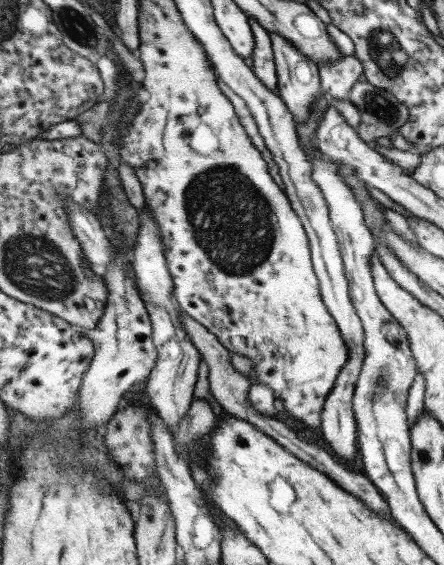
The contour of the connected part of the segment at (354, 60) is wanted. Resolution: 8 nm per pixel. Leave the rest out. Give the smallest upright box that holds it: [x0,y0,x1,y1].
[318,55,364,101]

